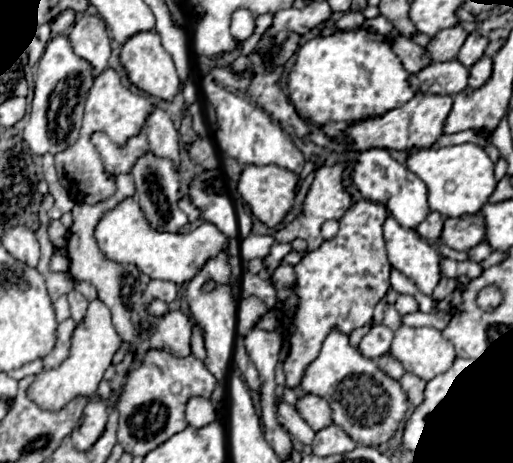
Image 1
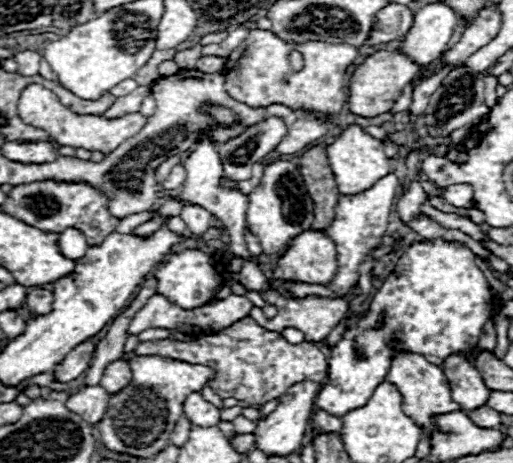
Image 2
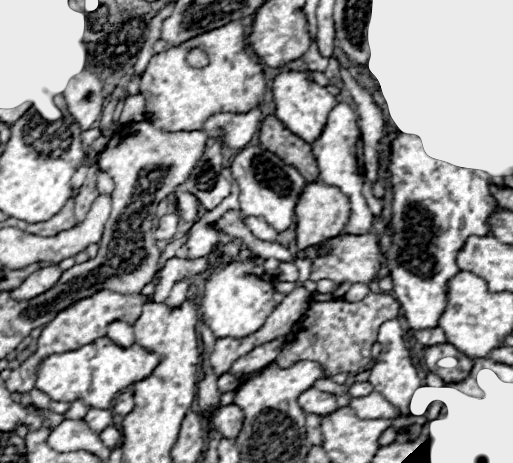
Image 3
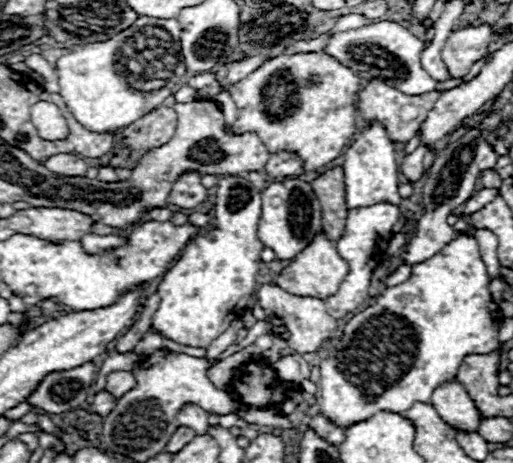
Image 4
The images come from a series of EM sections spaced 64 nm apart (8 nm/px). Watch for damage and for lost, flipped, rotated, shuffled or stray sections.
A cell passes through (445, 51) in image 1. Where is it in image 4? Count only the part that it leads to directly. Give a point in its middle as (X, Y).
(479, 373)

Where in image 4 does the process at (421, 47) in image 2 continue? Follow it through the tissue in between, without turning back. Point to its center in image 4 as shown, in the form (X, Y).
(465, 47)

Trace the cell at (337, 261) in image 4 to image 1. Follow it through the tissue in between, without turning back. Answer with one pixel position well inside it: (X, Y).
(269, 191)

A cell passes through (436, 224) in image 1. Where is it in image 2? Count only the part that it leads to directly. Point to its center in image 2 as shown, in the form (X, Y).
(329, 424)

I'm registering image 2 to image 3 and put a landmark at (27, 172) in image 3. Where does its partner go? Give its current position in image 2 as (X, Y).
(90, 52)

